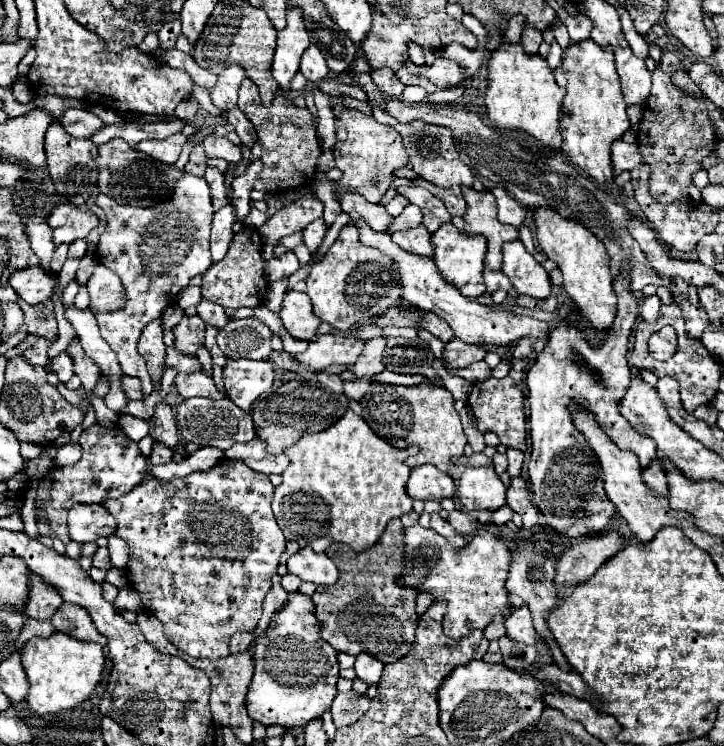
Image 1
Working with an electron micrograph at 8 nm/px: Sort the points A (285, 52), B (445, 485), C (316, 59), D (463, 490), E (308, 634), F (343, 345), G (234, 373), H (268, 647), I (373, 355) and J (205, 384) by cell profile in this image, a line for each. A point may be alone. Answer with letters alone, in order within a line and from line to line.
A
B
C
D
E H
F
G
I
J

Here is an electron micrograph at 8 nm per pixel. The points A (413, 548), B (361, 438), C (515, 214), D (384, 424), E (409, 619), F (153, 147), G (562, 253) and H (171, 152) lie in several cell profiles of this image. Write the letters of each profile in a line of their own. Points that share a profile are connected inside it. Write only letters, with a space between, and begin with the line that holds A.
A
B
C
D
E
F H
G

